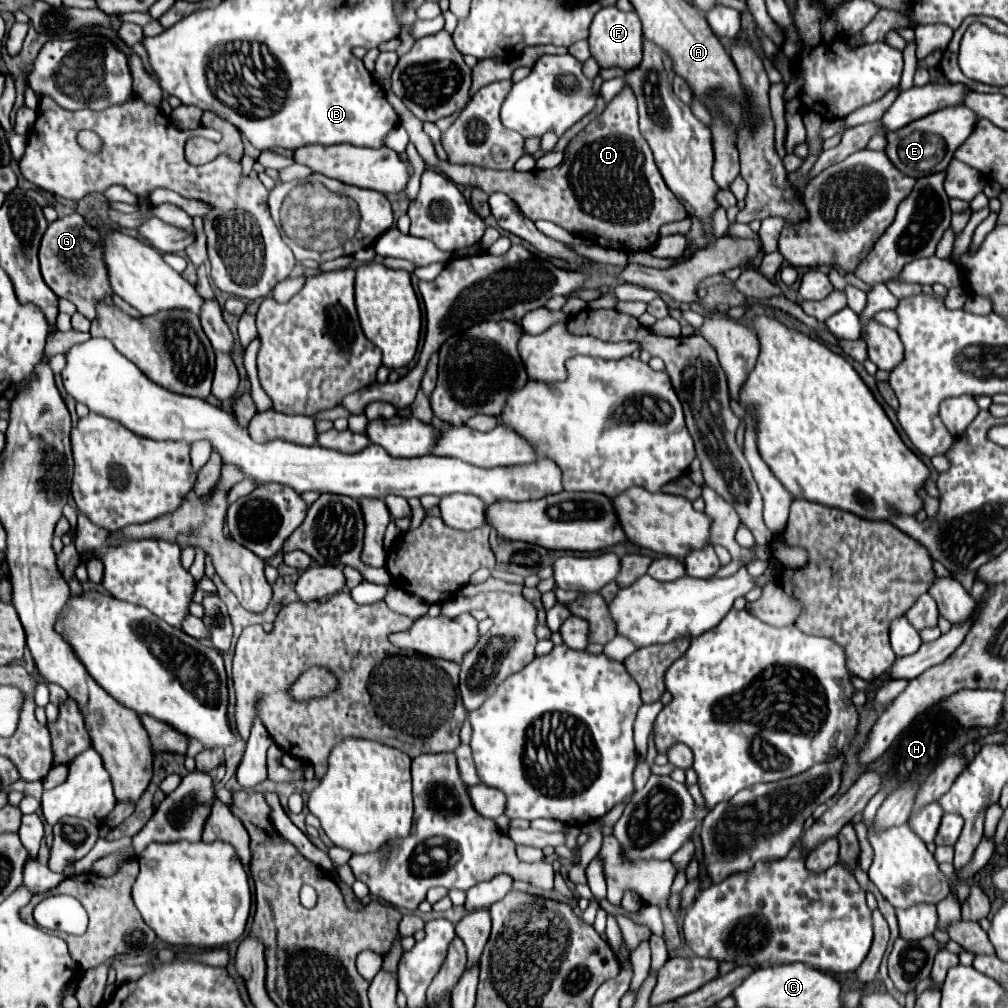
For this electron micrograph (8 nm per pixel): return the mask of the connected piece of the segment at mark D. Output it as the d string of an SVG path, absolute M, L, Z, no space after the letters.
M628 84L596 120L592 120L580 134L572 138L560 166L552 170L530 172L490 170L470 164L460 166L440 162L434 154L430 138L422 130L422 122L402 104L398 96L388 92L388 98L400 116L400 126L404 126L410 142L416 146L418 154L430 168L436 166L452 182L478 186L486 194L504 192L532 222L550 220L570 234L582 240L590 240L592 244L634 252L650 250L658 240L658 228L662 224L684 220L688 216L680 200L664 184L652 150L638 130L638 104Z

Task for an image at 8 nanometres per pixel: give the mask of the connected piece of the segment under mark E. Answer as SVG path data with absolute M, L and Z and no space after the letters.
M964 104L938 110L930 116L924 116L922 120L916 120L914 124L908 124L906 128L902 128L898 132L890 132L890 136L886 136L888 138L886 154L896 168L900 168L902 172L906 172L908 176L914 176L914 178L942 172L948 168L950 160L954 158L954 152L974 132L978 120L980 120L980 116L974 110L966 108Z

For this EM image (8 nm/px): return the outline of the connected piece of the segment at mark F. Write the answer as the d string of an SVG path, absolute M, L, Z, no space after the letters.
M606 6L598 12L590 24L590 52L602 68L620 66L632 70L642 60L642 24L634 12L622 12L616 6Z

